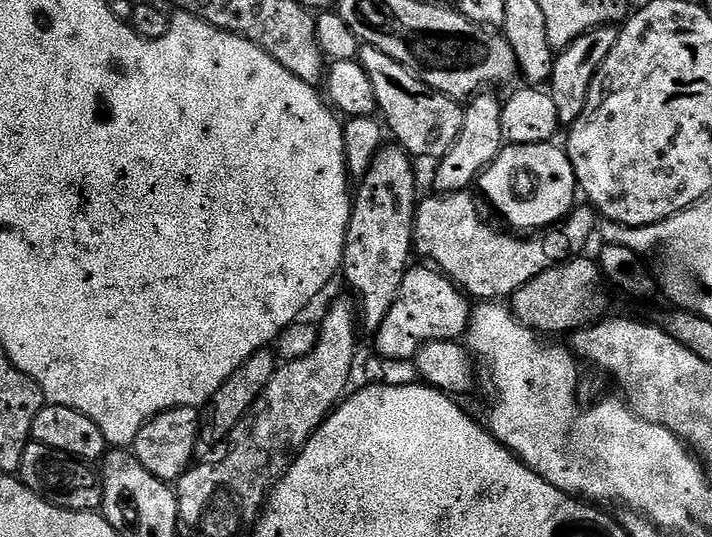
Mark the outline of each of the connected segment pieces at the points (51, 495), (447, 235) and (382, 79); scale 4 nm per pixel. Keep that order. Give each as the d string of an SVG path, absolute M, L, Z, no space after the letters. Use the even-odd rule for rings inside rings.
M30 442L22 454L22 462L18 479L46 502L71 512L96 512L104 502L104 486L102 476L96 472L91 463L79 460L70 454L62 454L62 450L53 450L50 446L42 446Z
M471 191L445 192L443 194L431 194L419 201L416 206L416 221L414 248L417 253L425 256L429 265L435 266L443 272L461 292L480 302L500 302L505 298L511 298L518 289L526 286L530 278L538 278L546 270L550 270L556 264L562 264L566 260L573 259L588 244L588 239L594 236L598 228L598 216L591 207L573 207L572 211L564 217L559 226L553 226L539 234L532 234L529 240L523 240L523 235L507 236L496 228L491 228L480 217L480 208L472 197Z
M364 44L358 59L370 78L370 86L374 86L376 106L391 139L412 158L429 156L432 162L439 161L454 146L462 130L464 108L451 96L434 90L425 80L419 80L413 72L409 72L406 66L382 54L374 46Z

